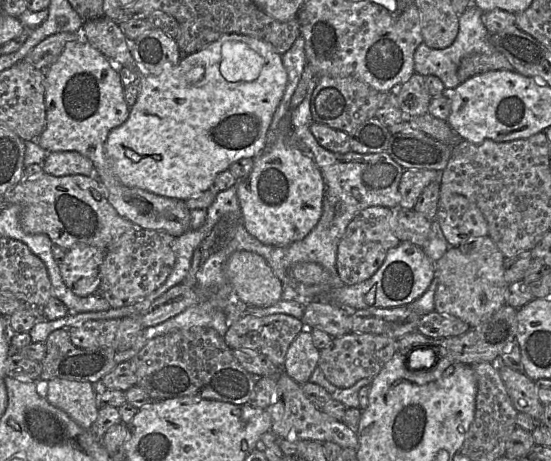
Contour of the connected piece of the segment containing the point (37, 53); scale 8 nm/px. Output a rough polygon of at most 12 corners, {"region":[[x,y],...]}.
{"region":[[61,32],[37,44],[23,59],[45,72],[68,42],[88,42],[82,32]]}

